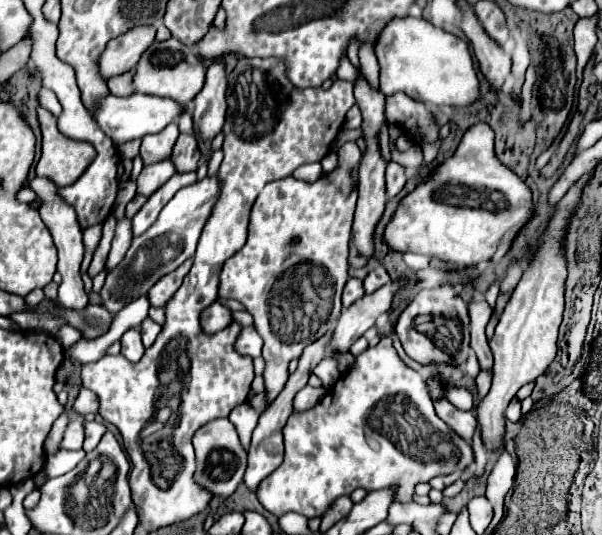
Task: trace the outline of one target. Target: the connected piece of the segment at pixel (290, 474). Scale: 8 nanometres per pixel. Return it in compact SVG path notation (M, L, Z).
M383 337L377 347L363 351L357 357L355 367L343 377L337 371L337 363L327 357L315 367L313 373L321 379L329 393L313 409L293 413L289 417L283 429L285 461L259 483L255 493L259 503L269 513L281 517L283 513L295 511L305 517L321 517L337 497L351 495L351 491L357 487L363 487L365 491L379 491L385 487L395 489L397 503L411 503L417 483L429 483L433 477L465 471L473 465L475 455L471 445L437 417L425 379L399 359L391 337Z

